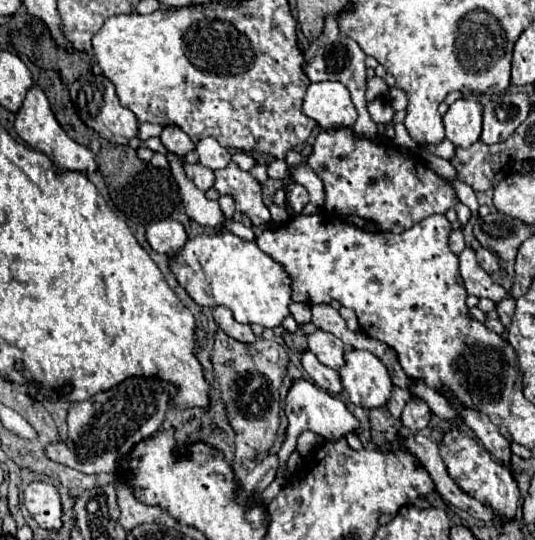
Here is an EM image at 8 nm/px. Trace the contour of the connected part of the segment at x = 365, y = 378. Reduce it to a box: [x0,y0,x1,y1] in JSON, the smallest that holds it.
[339,351,393,409]

